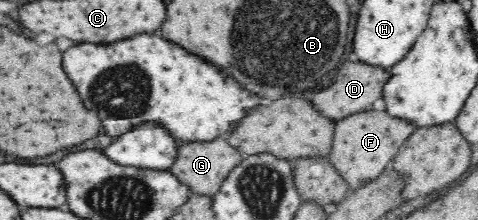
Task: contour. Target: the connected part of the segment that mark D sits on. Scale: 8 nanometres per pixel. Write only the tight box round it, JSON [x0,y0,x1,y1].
[311,62,389,120]

